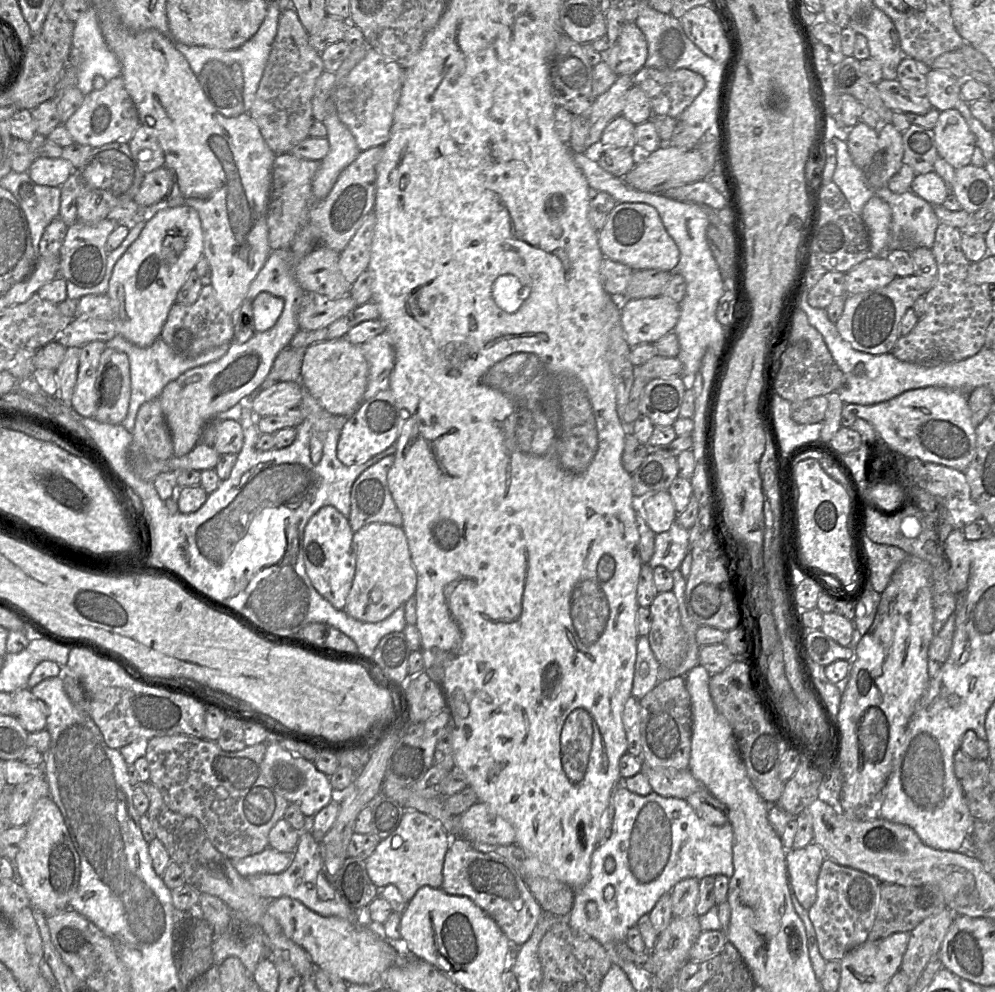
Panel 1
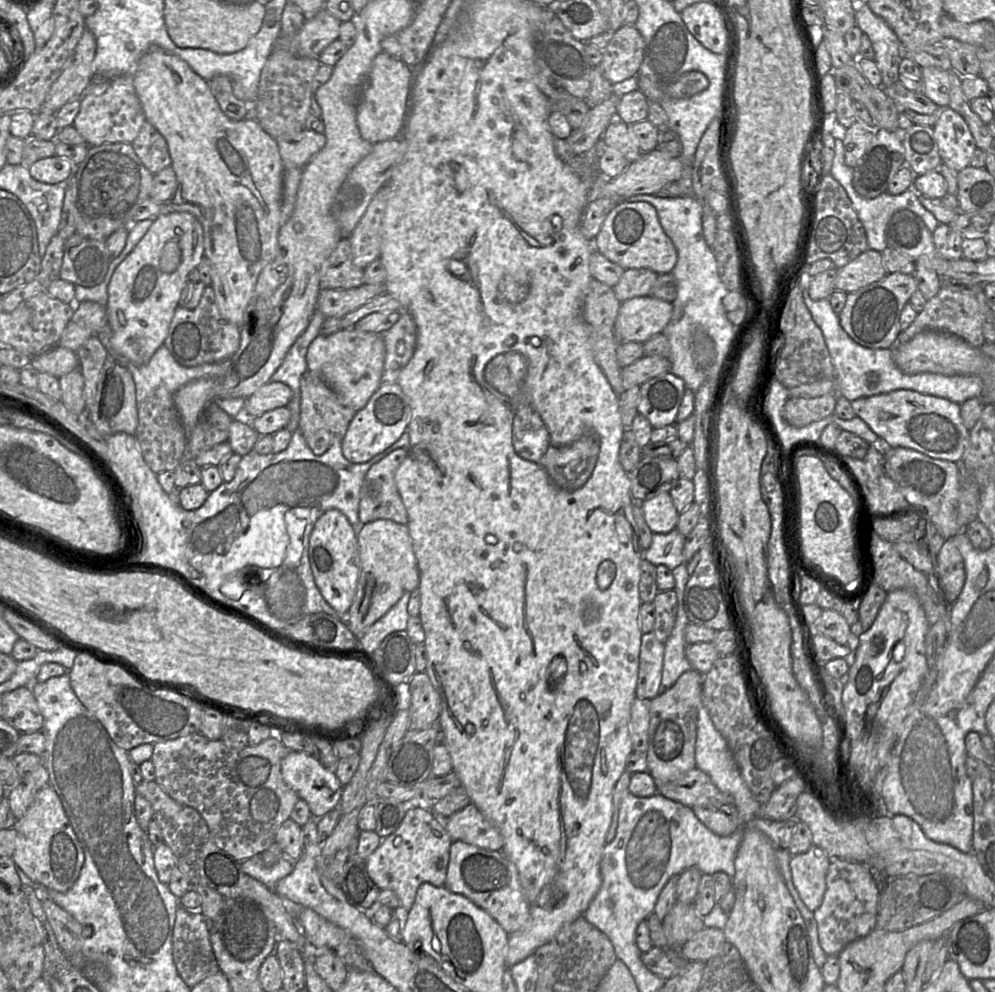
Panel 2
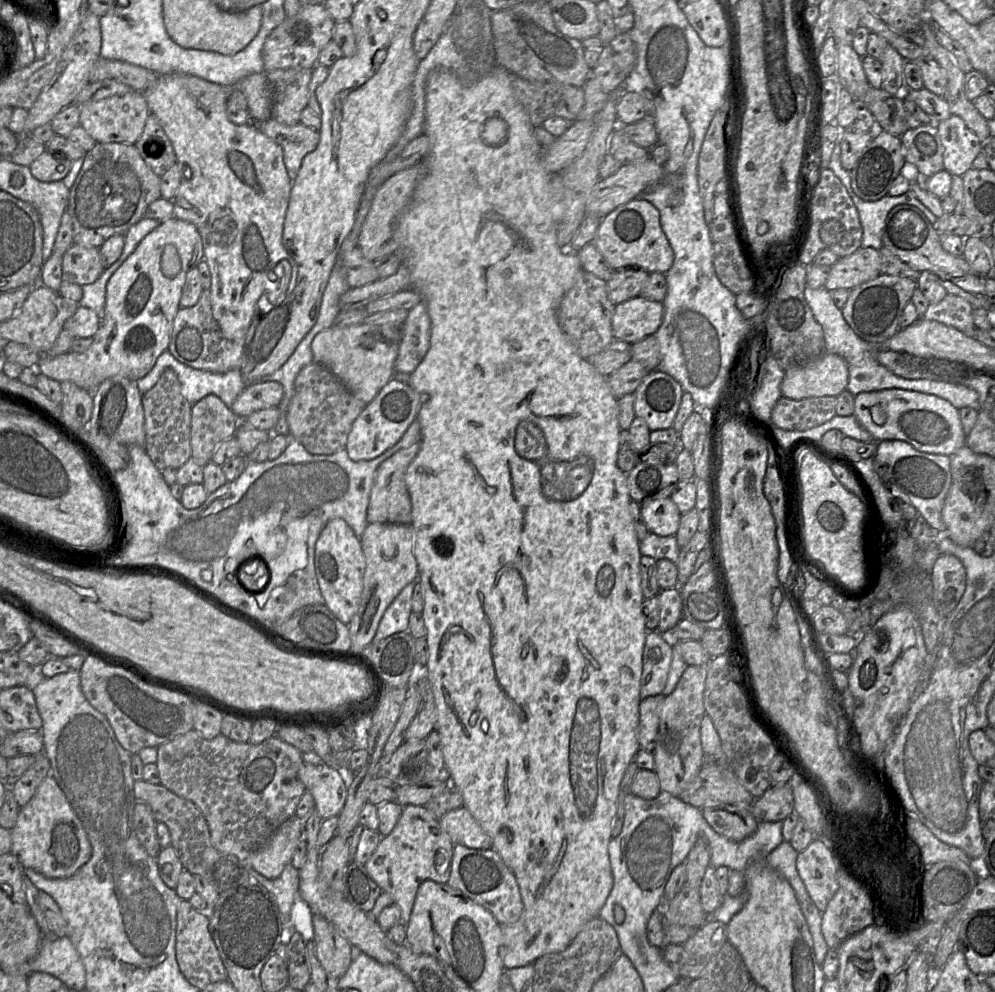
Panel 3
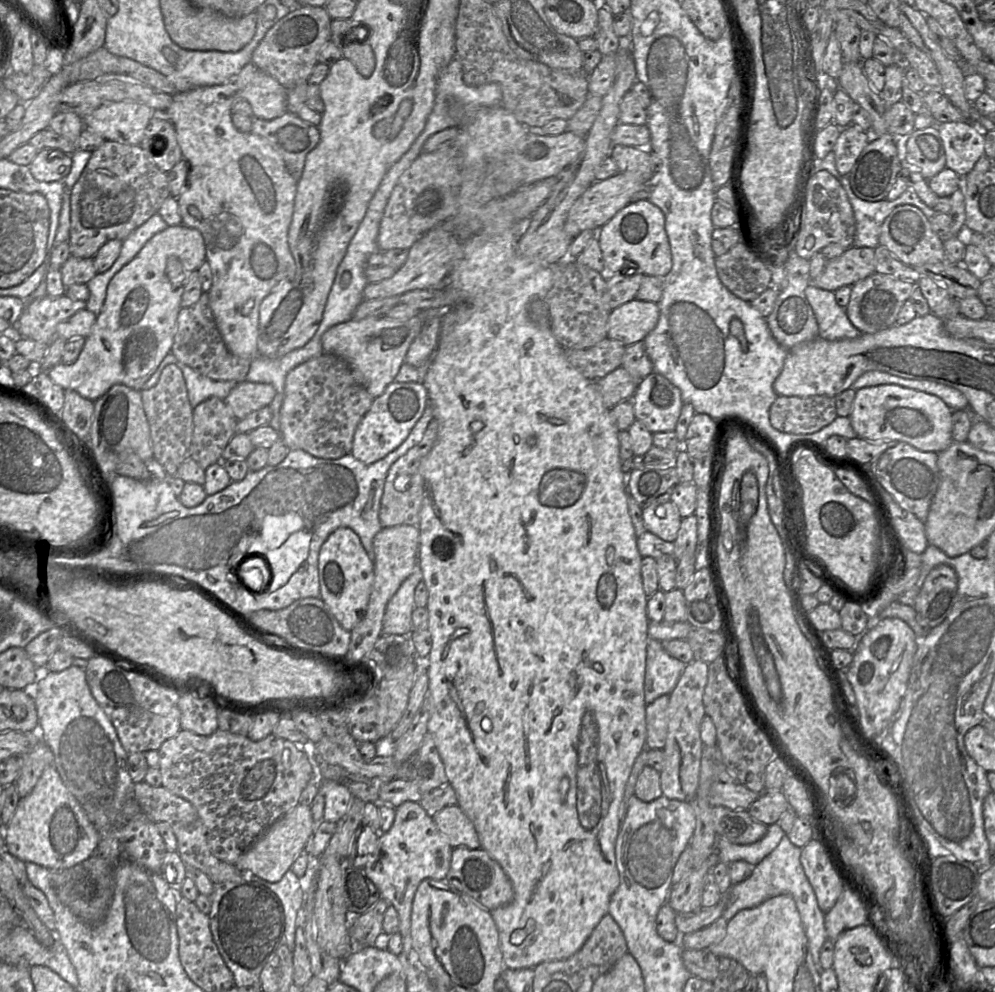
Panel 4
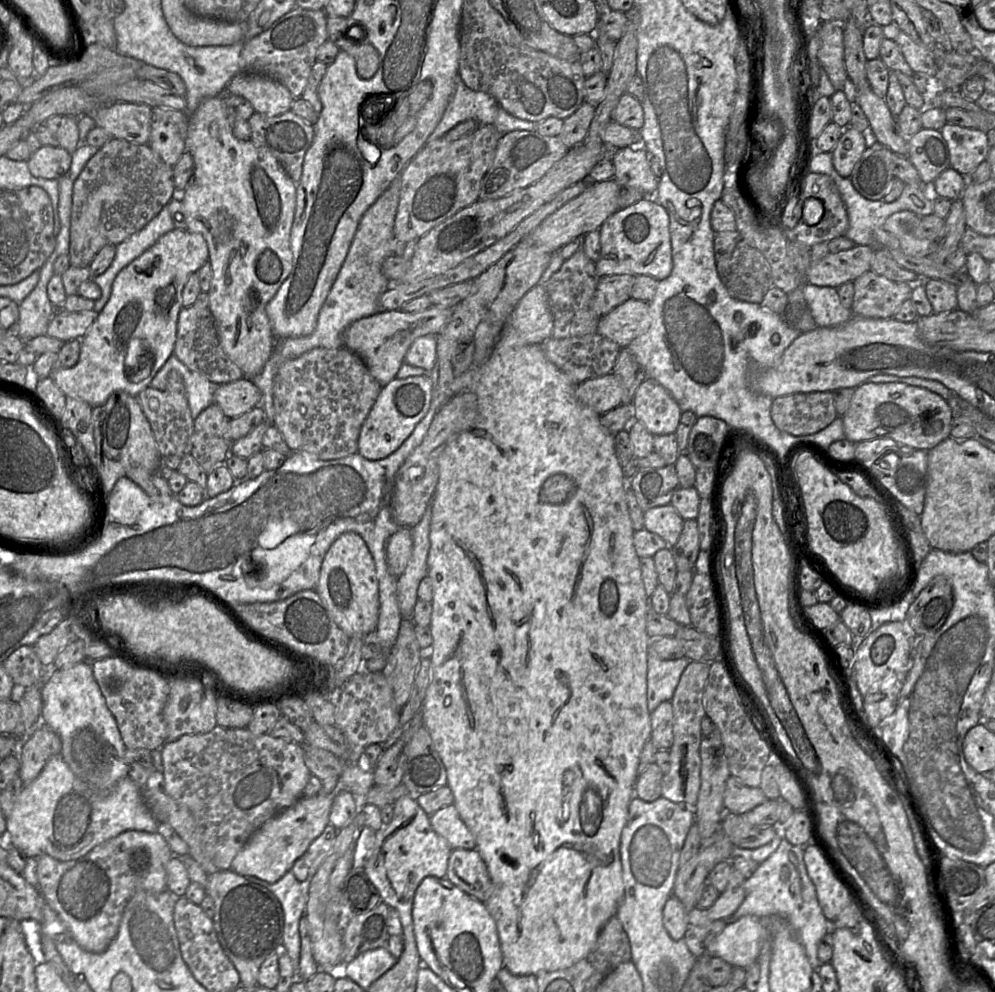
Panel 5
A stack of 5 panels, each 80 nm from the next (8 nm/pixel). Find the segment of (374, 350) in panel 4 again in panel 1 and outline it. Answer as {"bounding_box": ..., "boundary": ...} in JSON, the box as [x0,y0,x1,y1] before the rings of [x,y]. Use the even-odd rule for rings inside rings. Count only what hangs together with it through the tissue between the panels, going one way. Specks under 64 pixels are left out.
{"bounding_box":[301,337,369,417],"boundary":[[[345,337],[313,343],[303,355],[301,365],[301,385],[307,390],[322,408],[331,414],[351,417],[363,402],[366,390],[369,367],[360,345],[350,343]]]}

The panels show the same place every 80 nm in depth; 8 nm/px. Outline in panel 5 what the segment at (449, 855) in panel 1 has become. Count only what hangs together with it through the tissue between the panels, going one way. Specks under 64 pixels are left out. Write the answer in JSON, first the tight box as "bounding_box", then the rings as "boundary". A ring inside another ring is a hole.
{"bounding_box":[446,848,493,903],"boundary":[[[476,848],[453,849],[448,860],[446,878],[483,903],[493,890],[487,866]]]}

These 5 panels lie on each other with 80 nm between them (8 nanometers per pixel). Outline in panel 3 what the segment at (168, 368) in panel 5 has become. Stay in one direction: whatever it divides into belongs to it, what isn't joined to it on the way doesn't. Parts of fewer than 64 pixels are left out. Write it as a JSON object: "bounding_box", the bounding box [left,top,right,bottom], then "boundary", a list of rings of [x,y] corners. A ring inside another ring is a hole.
{"bounding_box":[136,350,246,409],"boundary":[[[166,350],[158,357],[151,371],[136,381],[140,393],[143,395],[152,389],[160,379],[162,373],[168,368],[176,373],[181,384],[181,393],[191,405],[194,405],[208,395],[215,395],[231,409],[236,398],[246,387],[246,382],[239,369],[233,369],[225,373],[198,370],[179,362],[168,350]]]}

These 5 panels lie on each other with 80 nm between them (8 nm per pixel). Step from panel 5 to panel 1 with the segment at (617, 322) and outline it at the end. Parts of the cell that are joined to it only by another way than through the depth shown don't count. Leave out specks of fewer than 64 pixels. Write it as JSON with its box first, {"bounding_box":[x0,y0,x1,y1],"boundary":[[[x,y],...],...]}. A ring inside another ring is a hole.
{"bounding_box":[620,296,680,347],"boundary":[[[665,296],[625,299],[621,303],[620,317],[630,347],[652,344],[674,331],[680,317],[680,306]]]}

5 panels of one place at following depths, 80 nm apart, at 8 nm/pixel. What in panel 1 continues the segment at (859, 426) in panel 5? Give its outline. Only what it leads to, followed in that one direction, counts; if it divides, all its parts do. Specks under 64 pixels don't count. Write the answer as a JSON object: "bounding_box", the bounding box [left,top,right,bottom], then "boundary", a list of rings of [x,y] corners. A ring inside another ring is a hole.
{"bounding_box":[842,387,976,473],"boundary":[[[926,387],[906,391],[888,401],[874,405],[844,404],[842,410],[847,409],[857,418],[870,423],[881,441],[905,458],[943,465],[964,473],[973,460],[976,450],[976,427],[971,422],[967,396],[968,394],[955,390]]]}

